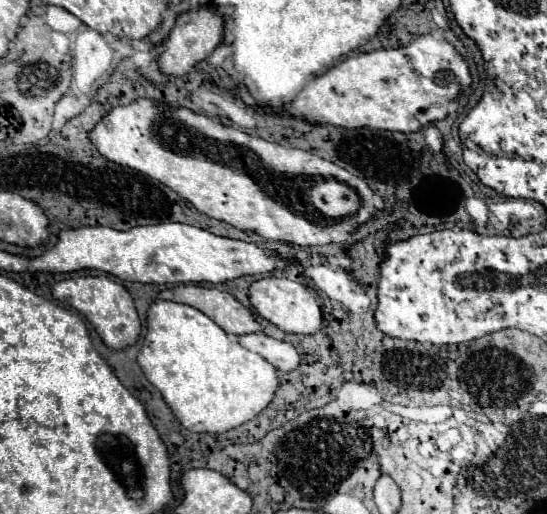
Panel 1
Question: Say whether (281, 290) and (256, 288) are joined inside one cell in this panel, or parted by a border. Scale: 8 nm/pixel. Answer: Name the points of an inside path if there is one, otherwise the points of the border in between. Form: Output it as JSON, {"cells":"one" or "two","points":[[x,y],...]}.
{"cells":"one","points":[[272,287]]}

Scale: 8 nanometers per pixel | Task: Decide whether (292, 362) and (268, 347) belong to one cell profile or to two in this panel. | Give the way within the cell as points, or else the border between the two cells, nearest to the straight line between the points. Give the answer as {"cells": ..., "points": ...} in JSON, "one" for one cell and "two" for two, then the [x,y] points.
{"cells":"one","points":[[281,352]]}

